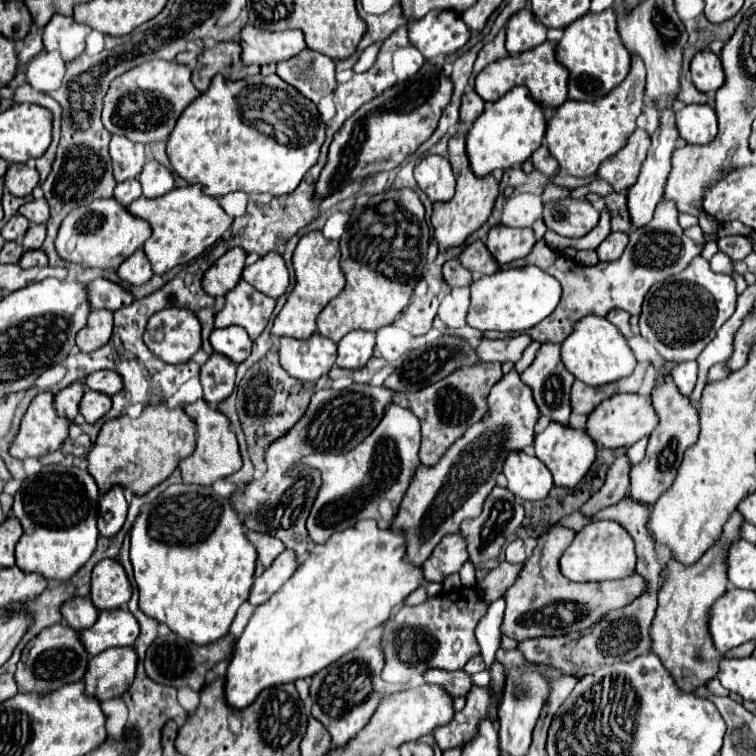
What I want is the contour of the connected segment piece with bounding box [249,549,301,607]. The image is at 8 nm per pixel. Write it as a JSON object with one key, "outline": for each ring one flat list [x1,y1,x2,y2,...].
{"outline":[[285,549,275,561,273,565,253,583,251,587,251,595,249,595,249,603,253,607,265,603,275,591,281,589,281,585,295,573,295,569,301,565,299,557,295,553,291,553,291,549]]}

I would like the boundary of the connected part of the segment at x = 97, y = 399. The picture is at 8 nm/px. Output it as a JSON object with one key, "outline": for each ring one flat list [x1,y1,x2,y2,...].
{"outline":[[91,389,85,391,85,395,83,395,83,399,81,399,81,405,79,405,79,411,81,411,81,415,85,417,87,423,95,423,95,421,101,419,109,409,111,409,111,399,109,399,105,393,91,391]]}

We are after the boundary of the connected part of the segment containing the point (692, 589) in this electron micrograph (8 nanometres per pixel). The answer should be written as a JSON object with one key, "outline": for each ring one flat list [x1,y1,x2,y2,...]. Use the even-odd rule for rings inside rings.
{"outline":[[733,511,731,517,727,519,727,523,723,525,723,533,721,533,719,541,715,545,711,545,711,549,707,549,707,553,695,565,679,565,679,561,669,561,665,565,665,583,659,589,659,607,657,607,653,625,651,625,651,639,653,639,651,649,663,661,663,665,669,669,669,673,675,677,681,691,685,691,685,693,691,693,695,689,695,685,705,685,719,671,721,653,715,649,715,645,711,645,711,633,707,633,707,609,711,609,711,605,727,591,727,567,725,567,727,565,727,549,731,543,741,539,739,529,741,529,743,521,745,521,743,515,739,511]]}

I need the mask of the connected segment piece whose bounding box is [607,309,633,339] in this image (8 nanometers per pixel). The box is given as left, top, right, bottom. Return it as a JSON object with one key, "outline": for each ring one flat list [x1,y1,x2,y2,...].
{"outline":[[613,309,609,315,607,315,607,319,629,339,629,337,633,337,633,331,631,331,631,327,629,327,629,313,627,311,619,311,619,309]]}

